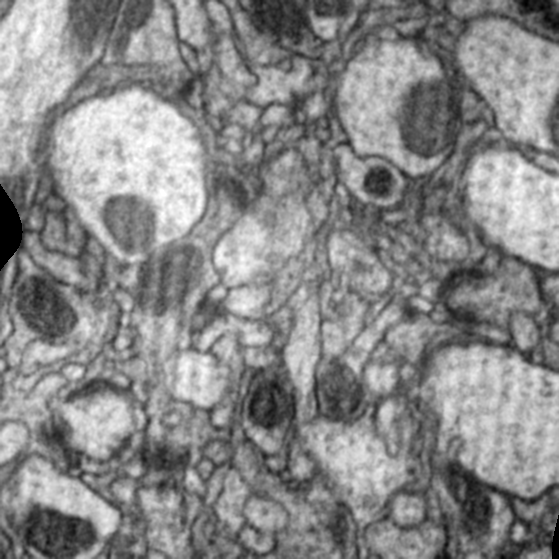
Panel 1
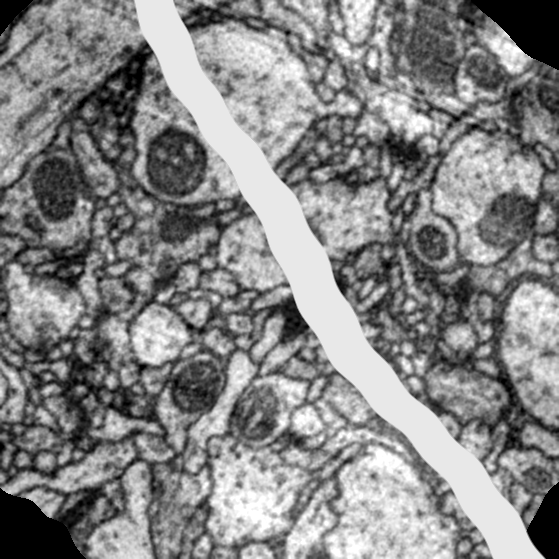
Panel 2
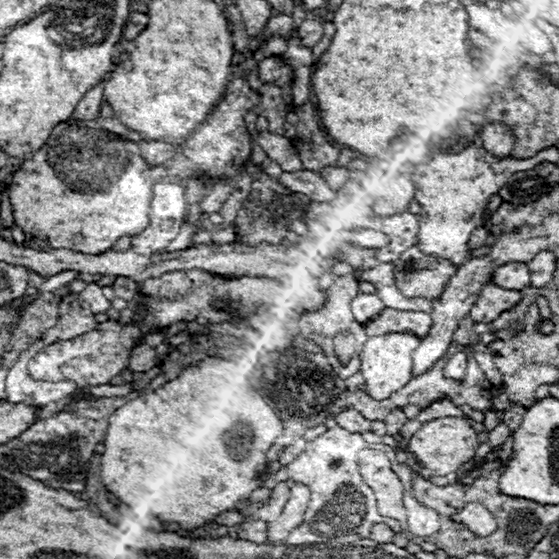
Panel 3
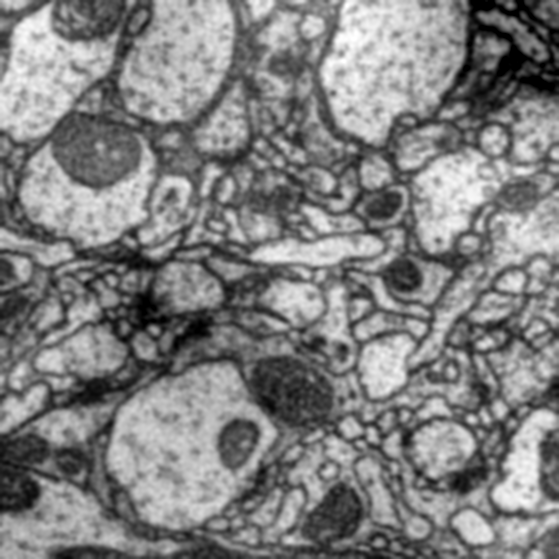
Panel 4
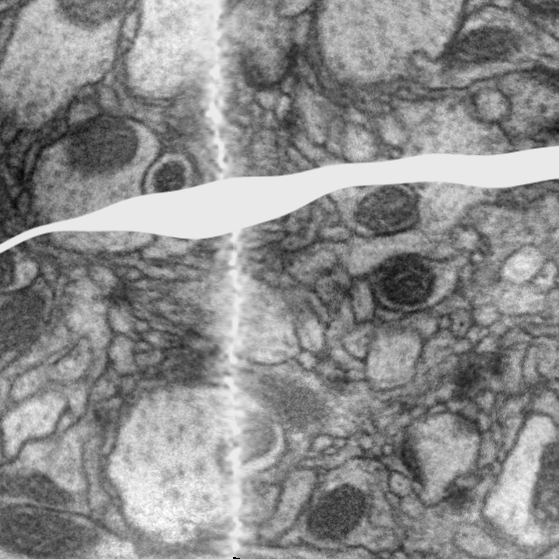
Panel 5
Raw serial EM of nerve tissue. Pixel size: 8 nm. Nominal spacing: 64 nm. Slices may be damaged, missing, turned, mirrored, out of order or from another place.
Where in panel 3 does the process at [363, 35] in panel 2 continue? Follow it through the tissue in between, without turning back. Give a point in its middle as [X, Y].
[7, 421]

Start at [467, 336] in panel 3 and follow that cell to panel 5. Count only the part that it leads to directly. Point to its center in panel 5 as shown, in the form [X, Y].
[461, 321]

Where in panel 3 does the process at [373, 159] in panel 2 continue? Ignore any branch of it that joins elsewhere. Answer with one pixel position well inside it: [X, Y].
[126, 289]

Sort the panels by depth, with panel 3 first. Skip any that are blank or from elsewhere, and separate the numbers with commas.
3, 4, 1, 5, 2

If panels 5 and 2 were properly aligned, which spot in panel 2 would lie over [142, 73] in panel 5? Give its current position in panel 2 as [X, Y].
[535, 294]

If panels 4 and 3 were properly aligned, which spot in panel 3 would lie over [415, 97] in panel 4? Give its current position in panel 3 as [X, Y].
[412, 105]

